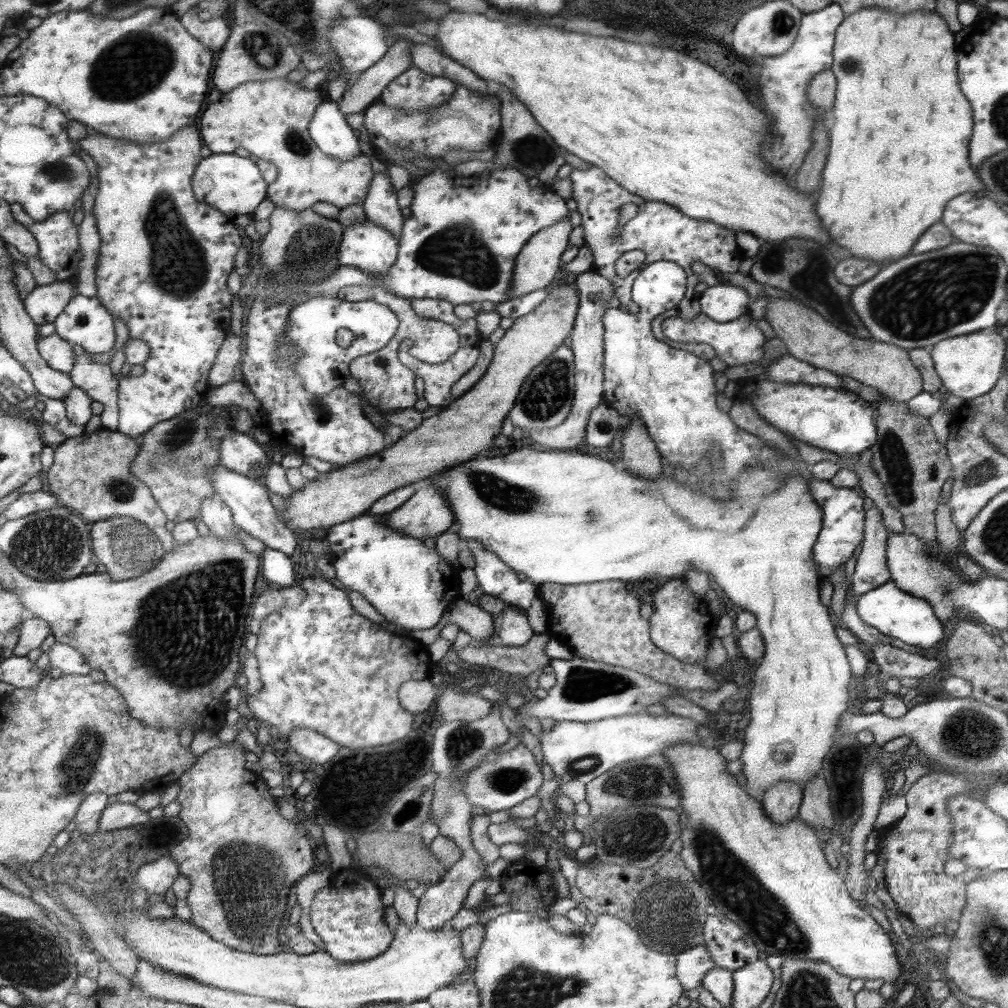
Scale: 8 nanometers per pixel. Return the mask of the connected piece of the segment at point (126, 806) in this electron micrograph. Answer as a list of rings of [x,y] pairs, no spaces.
[[[116,802],[110,805],[102,818],[102,831],[118,831],[148,823],[148,812],[140,809],[134,803]]]

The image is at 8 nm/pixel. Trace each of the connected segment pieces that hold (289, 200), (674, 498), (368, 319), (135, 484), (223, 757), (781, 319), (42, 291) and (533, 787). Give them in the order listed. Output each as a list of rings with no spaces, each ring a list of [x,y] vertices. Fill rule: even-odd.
[[[287,76],[244,83],[223,93],[220,102],[209,103],[200,117],[200,132],[204,144],[214,154],[232,154],[236,148],[244,148],[277,166],[278,177],[268,187],[268,200],[276,209],[300,213],[317,203],[327,203],[342,210],[346,206],[362,204],[369,194],[374,172],[367,155],[358,155],[352,161],[339,161],[321,151],[311,139],[311,120],[326,97],[323,90],[303,89],[288,81]]]
[[[520,448],[516,452],[510,452],[506,456],[488,456],[482,460],[473,458],[472,460],[466,461],[465,463],[457,464],[456,466],[444,469],[442,472],[432,476],[434,478],[434,483],[436,487],[440,489],[445,500],[447,500],[447,505],[451,508],[452,514],[455,517],[455,522],[460,526],[458,528],[458,536],[463,542],[467,540],[477,540],[483,544],[483,548],[493,552],[498,555],[500,560],[503,560],[512,570],[515,570],[516,573],[526,574],[528,581],[537,585],[543,585],[546,583],[556,582],[556,584],[586,584],[586,582],[604,582],[604,580],[640,580],[644,576],[650,576],[650,574],[662,574],[662,576],[668,576],[668,578],[684,578],[685,572],[691,568],[697,568],[701,571],[707,572],[712,578],[713,586],[719,591],[721,596],[727,596],[733,603],[738,606],[741,606],[744,610],[751,612],[757,618],[757,626],[760,629],[764,644],[765,644],[765,653],[762,657],[764,660],[757,668],[754,669],[754,688],[752,688],[752,698],[750,698],[750,724],[746,728],[746,735],[744,739],[744,748],[742,748],[742,754],[740,754],[740,762],[742,762],[741,773],[745,778],[745,787],[747,792],[750,793],[752,798],[755,798],[758,801],[763,799],[764,793],[767,790],[771,790],[771,786],[776,786],[779,782],[793,782],[797,784],[800,788],[804,788],[812,780],[812,776],[816,776],[820,770],[822,770],[822,760],[824,756],[830,752],[830,746],[834,744],[834,736],[838,734],[838,720],[842,717],[842,712],[848,708],[848,702],[850,702],[850,678],[853,678],[852,672],[850,672],[850,661],[846,658],[846,653],[844,652],[844,646],[840,644],[840,640],[836,638],[834,634],[834,624],[832,624],[832,619],[830,618],[830,612],[826,606],[822,606],[820,602],[820,592],[816,590],[818,588],[818,577],[819,577],[819,568],[817,568],[815,559],[814,559],[814,546],[816,539],[818,539],[820,529],[823,527],[823,511],[820,508],[820,505],[815,501],[814,496],[811,495],[810,488],[808,488],[808,483],[800,477],[799,472],[791,472],[788,474],[788,477],[782,477],[782,474],[775,474],[767,468],[763,468],[763,464],[757,464],[756,466],[747,466],[747,470],[743,470],[739,474],[740,482],[734,482],[734,486],[738,484],[738,490],[730,490],[728,493],[706,493],[701,490],[700,493],[694,493],[691,491],[687,484],[680,485],[674,480],[674,478],[658,478],[656,481],[646,481],[646,478],[640,478],[635,474],[630,474],[629,472],[618,472],[610,462],[606,460],[600,460],[600,458],[594,458],[594,456],[586,456],[586,454],[568,454],[568,452],[536,452],[532,448]],[[726,494],[738,494],[736,500],[726,500]]]
[[[312,296],[292,308],[285,333],[290,345],[302,350],[298,352],[293,368],[302,379],[304,388],[314,396],[322,396],[343,386],[351,375],[349,367],[354,359],[387,347],[398,328],[399,317],[382,303],[371,300],[354,303],[338,297]],[[340,328],[346,328],[354,334],[354,340],[347,349],[336,343],[336,332]]]
[[[102,426],[98,431],[86,437],[86,435],[68,438],[64,443],[55,448],[55,460],[48,472],[48,490],[60,498],[63,506],[75,510],[86,520],[95,524],[100,521],[115,519],[116,517],[130,517],[144,523],[148,528],[155,532],[161,540],[167,552],[175,550],[177,542],[173,532],[166,530],[166,515],[161,508],[154,494],[148,489],[144,482],[138,480],[132,470],[132,463],[139,454],[139,446],[134,437],[122,431],[110,430]]]
[[[228,744],[210,748],[175,781],[180,788],[175,798],[181,806],[179,818],[188,828],[188,837],[172,849],[169,857],[177,864],[179,873],[191,880],[186,899],[192,911],[192,924],[240,952],[273,955],[284,951],[278,946],[278,926],[288,904],[288,892],[300,876],[309,873],[314,864],[314,850],[304,834],[278,814],[268,788],[252,786],[256,780],[244,768],[244,752]]]
[[[771,298],[763,318],[771,324],[789,354],[802,362],[863,382],[896,402],[906,402],[923,391],[922,374],[911,360],[909,351],[898,345],[873,338],[852,338],[825,320],[816,310],[796,300]]]
[[[75,280],[54,282],[38,288],[26,300],[28,312],[39,326],[54,324],[77,295]]]
[[[519,744],[513,750],[500,754],[495,762],[482,761],[482,765],[471,770],[463,781],[465,784],[461,791],[468,800],[473,806],[481,806],[486,810],[486,814],[489,814],[498,810],[508,810],[526,798],[536,795],[544,784],[544,775],[534,754],[524,745]]]

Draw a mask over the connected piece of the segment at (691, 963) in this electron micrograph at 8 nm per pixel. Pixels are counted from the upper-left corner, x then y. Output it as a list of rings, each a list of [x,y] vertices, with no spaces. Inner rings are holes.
[[[704,944],[695,946],[677,955],[678,977],[684,990],[700,986],[704,976],[714,967],[713,956]]]

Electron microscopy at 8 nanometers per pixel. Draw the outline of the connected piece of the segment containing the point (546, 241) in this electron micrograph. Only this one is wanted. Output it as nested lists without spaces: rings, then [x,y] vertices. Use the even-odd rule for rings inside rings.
[[[562,219],[562,222],[552,224],[552,227],[536,233],[536,236],[528,240],[527,245],[516,255],[515,275],[512,278],[511,291],[507,298],[518,298],[530,294],[534,290],[549,289],[560,274],[562,267],[562,256],[571,245],[572,224],[569,219]]]

